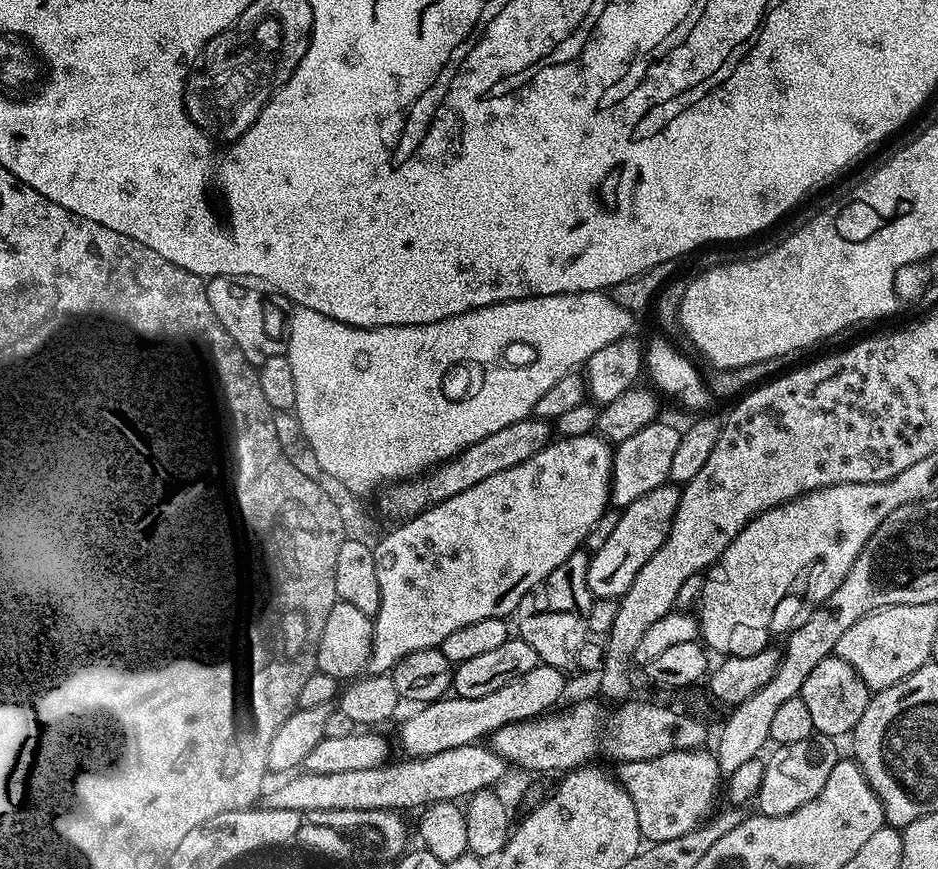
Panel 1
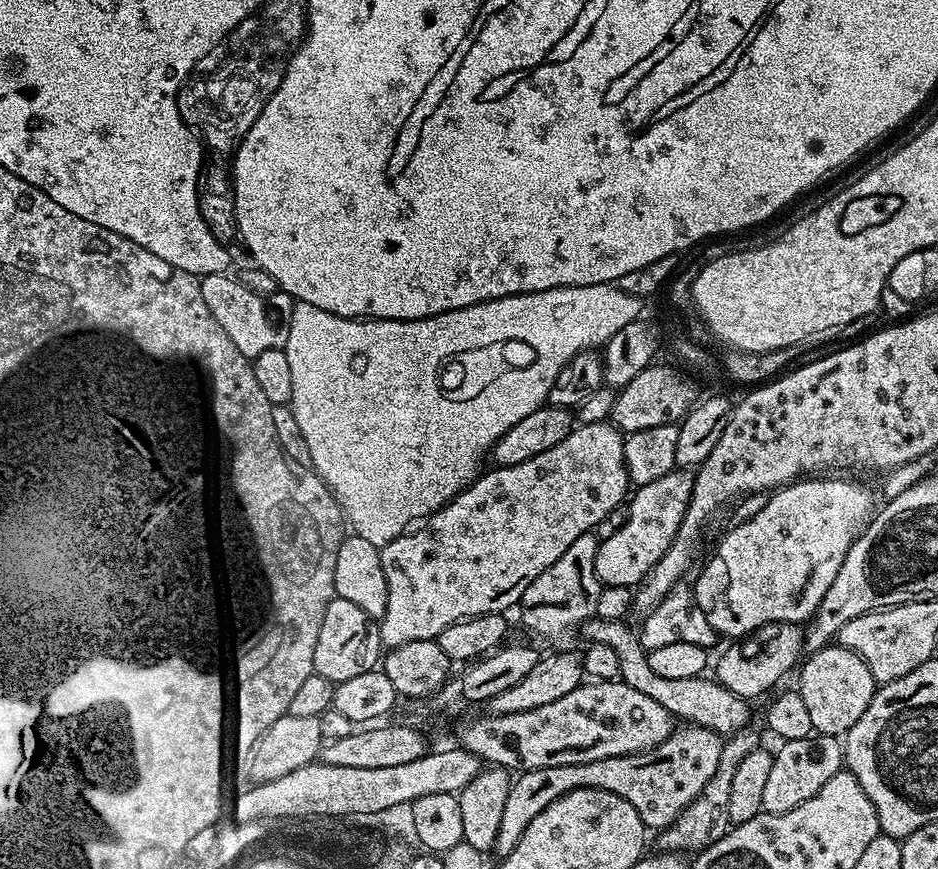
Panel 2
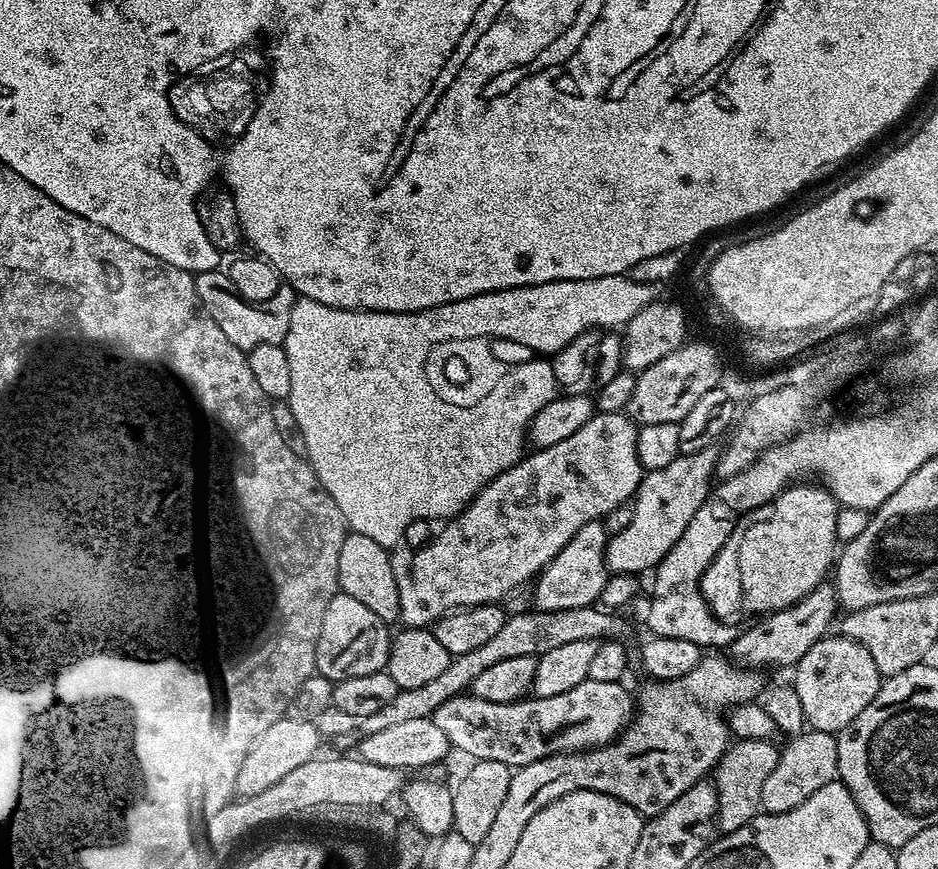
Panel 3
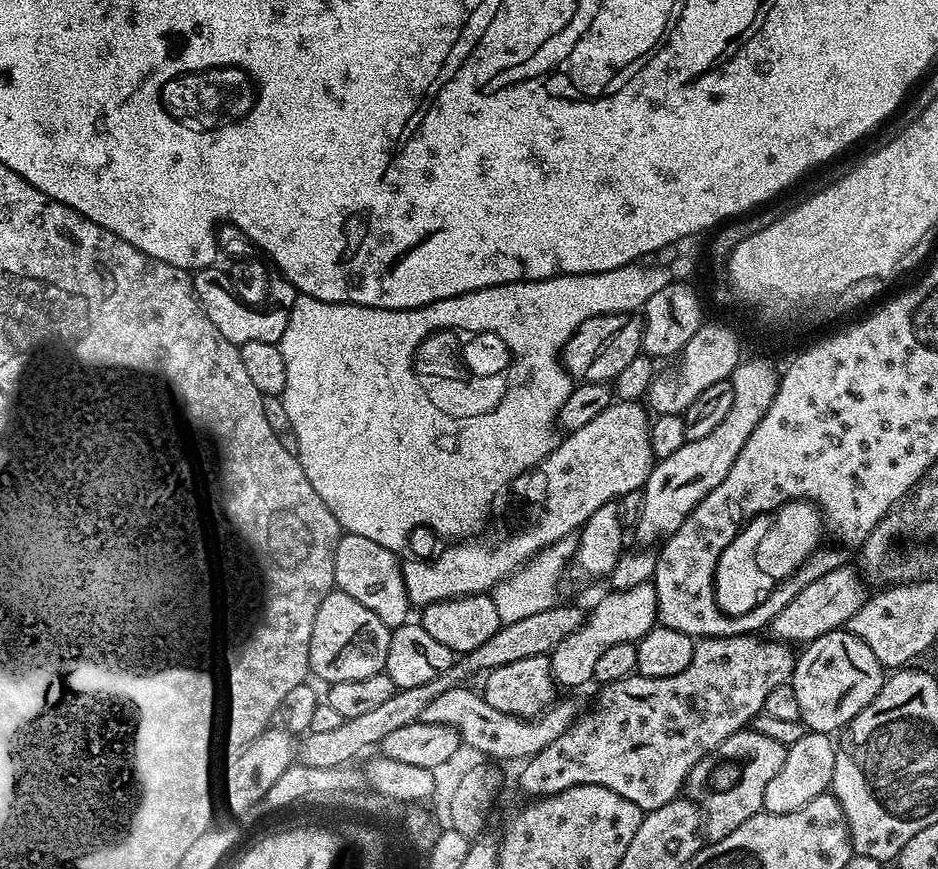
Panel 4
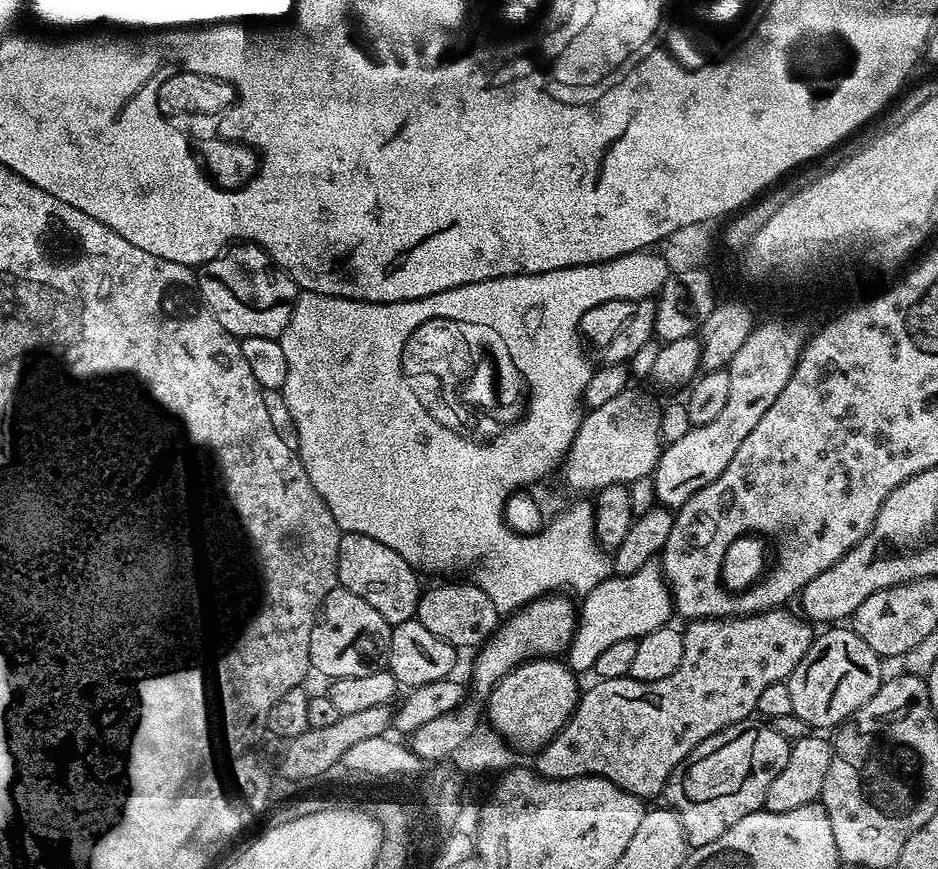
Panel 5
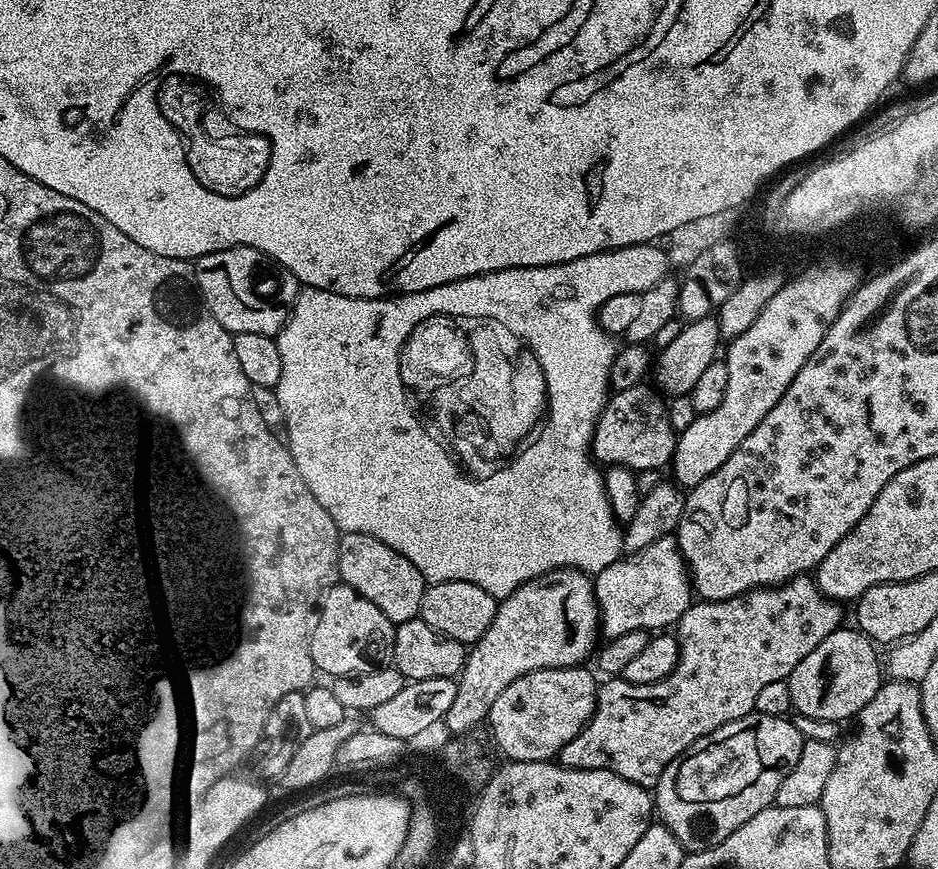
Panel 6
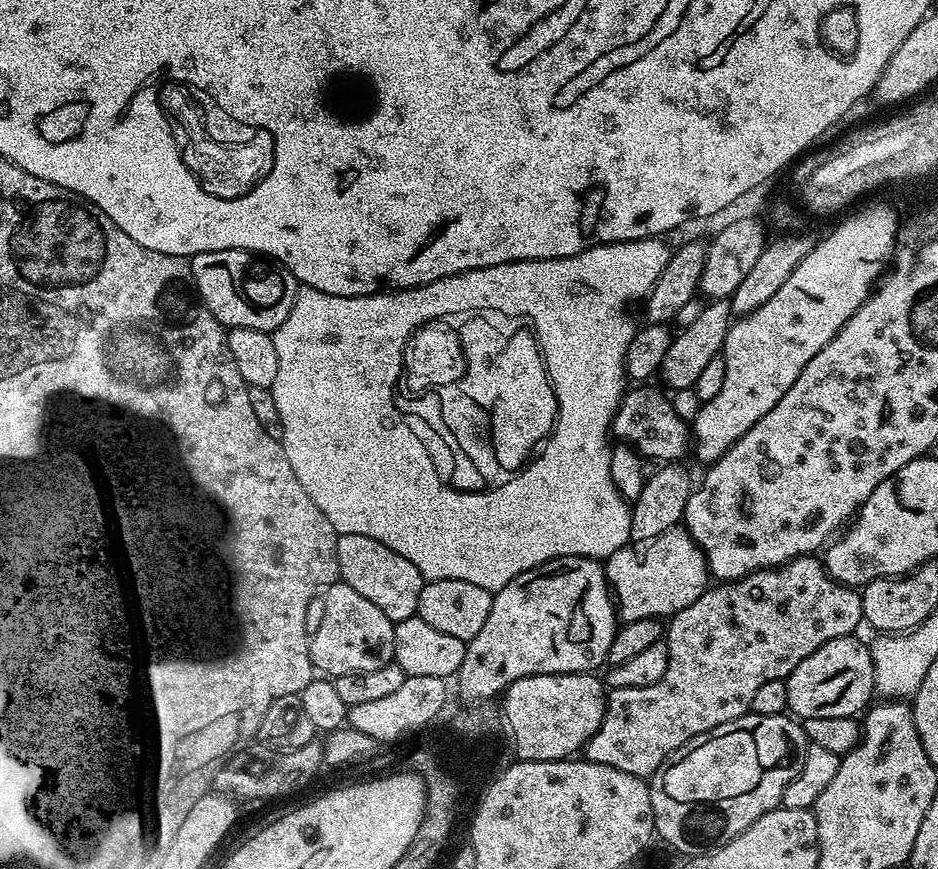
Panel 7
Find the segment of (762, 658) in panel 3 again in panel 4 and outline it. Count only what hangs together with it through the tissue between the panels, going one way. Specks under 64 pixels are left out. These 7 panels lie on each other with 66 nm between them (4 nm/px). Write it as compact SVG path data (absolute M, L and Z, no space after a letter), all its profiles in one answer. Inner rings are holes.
M841 566L830 570L830 574L822 574L822 578L814 578L814 582L801 590L786 610L774 617L770 625L771 635L775 639L804 646L822 634L843 629L848 620L858 614L858 606L862 606L870 595L869 589L864 589L865 581L858 575L857 569L848 567Z

